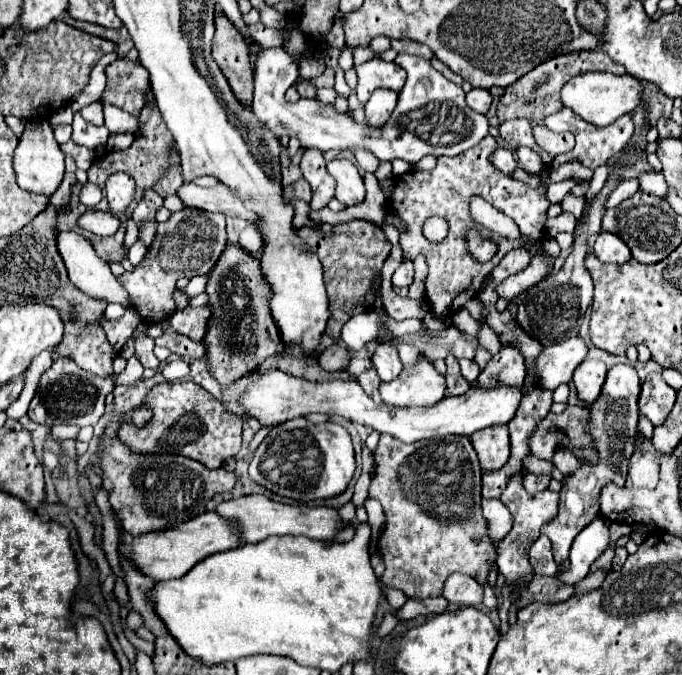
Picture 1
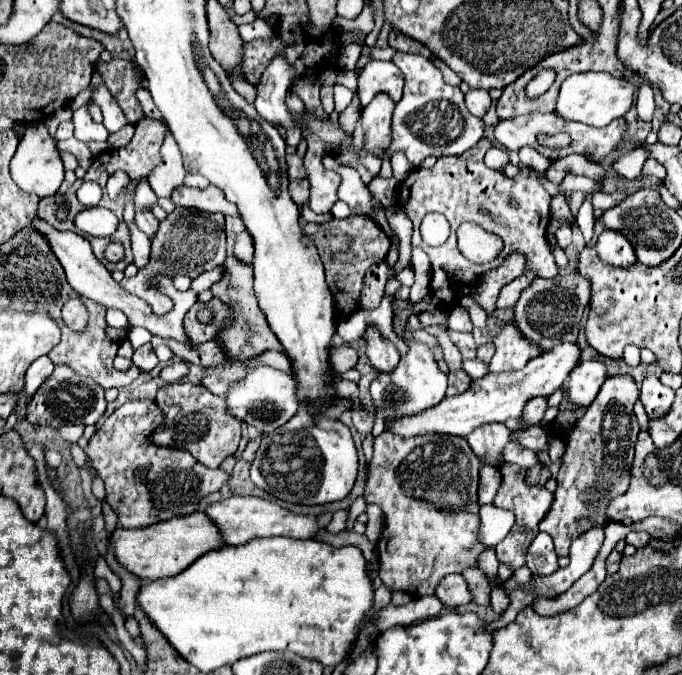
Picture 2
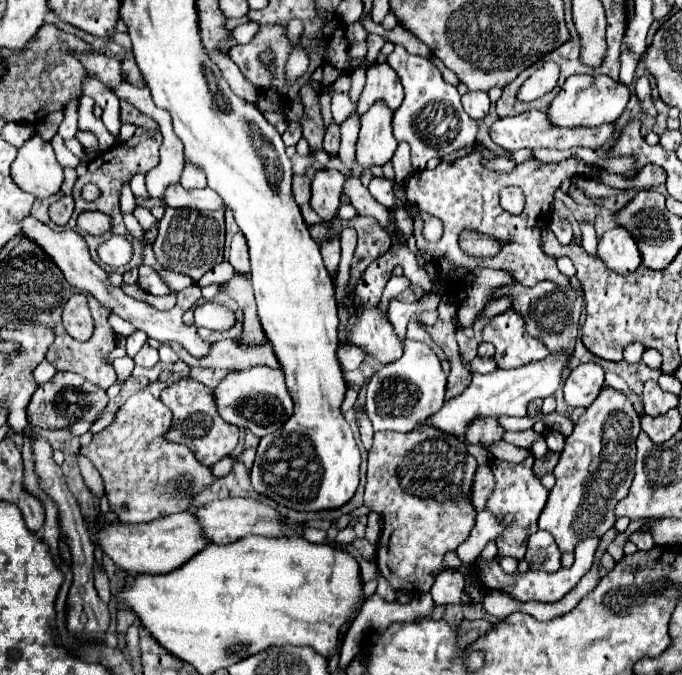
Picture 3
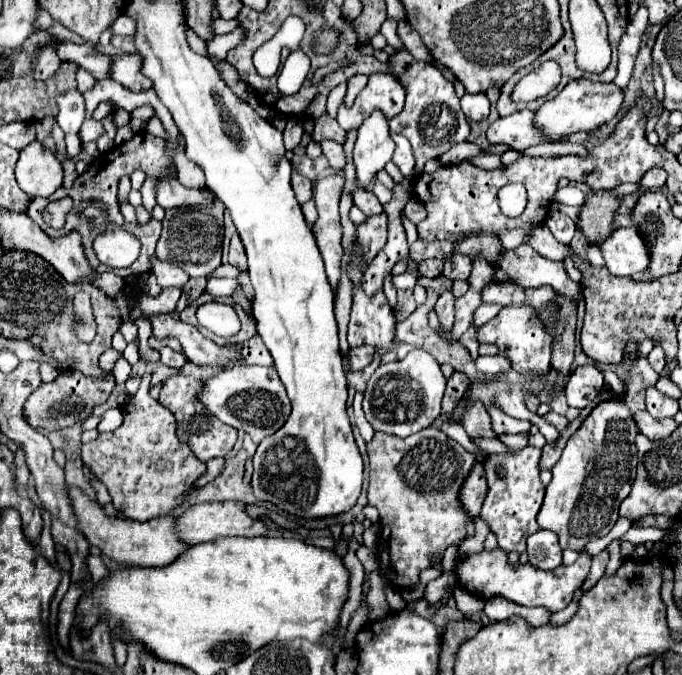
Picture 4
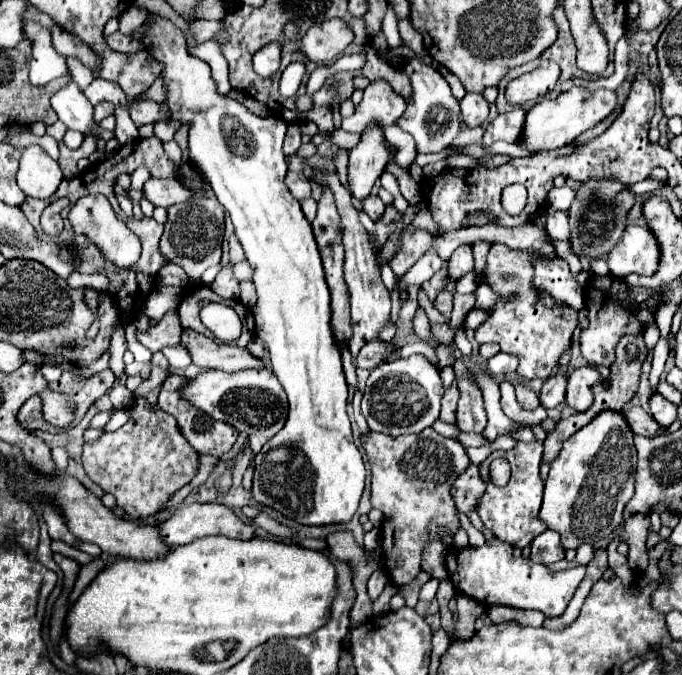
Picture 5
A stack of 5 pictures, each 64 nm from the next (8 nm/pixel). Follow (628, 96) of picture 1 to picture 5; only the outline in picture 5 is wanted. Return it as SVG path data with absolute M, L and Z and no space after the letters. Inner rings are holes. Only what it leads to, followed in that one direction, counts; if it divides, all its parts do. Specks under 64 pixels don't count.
M572 86L568 92L558 94L552 100L542 100L528 110L524 124L524 146L530 150L552 150L562 148L578 138L578 134L594 128L598 122L608 118L618 104L614 90L588 90L582 86Z

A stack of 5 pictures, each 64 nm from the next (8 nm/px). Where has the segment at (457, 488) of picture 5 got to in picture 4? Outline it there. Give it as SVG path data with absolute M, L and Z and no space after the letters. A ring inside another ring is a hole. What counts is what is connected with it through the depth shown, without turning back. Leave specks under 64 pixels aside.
M476 462L476 466L472 468L472 472L468 474L468 480L464 484L464 494L460 492L460 498L464 500L464 508L468 508L470 516L480 514L486 492L488 492L488 482L486 482L483 465Z

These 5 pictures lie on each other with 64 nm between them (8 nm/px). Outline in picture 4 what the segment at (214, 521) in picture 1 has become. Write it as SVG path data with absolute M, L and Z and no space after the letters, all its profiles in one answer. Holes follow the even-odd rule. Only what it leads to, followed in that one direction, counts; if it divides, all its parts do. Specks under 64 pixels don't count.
M70 488L72 502L76 508L76 516L80 520L80 532L98 546L108 558L116 560L120 566L136 566L136 568L164 568L178 560L180 554L184 554L190 544L186 544L178 534L178 522L176 516L162 516L148 522L130 522L124 518L110 518L104 514L102 506L88 496L84 496L80 490Z

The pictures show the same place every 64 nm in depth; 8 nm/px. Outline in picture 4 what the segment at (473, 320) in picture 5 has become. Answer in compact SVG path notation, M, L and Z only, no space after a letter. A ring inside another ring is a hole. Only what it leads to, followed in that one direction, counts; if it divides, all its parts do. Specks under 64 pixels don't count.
M482 304L474 314L474 326L482 326L488 320L492 320L500 312L500 308L502 308L500 304Z

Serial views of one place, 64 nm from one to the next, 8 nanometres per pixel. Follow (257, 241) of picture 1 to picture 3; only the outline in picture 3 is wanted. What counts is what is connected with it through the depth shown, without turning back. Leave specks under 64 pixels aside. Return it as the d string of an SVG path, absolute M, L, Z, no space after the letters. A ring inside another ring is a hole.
M238 232L232 238L232 248L230 248L230 258L228 262L234 266L236 272L240 274L248 274L250 272L250 256L248 256L248 244L246 238L242 236L242 232Z

